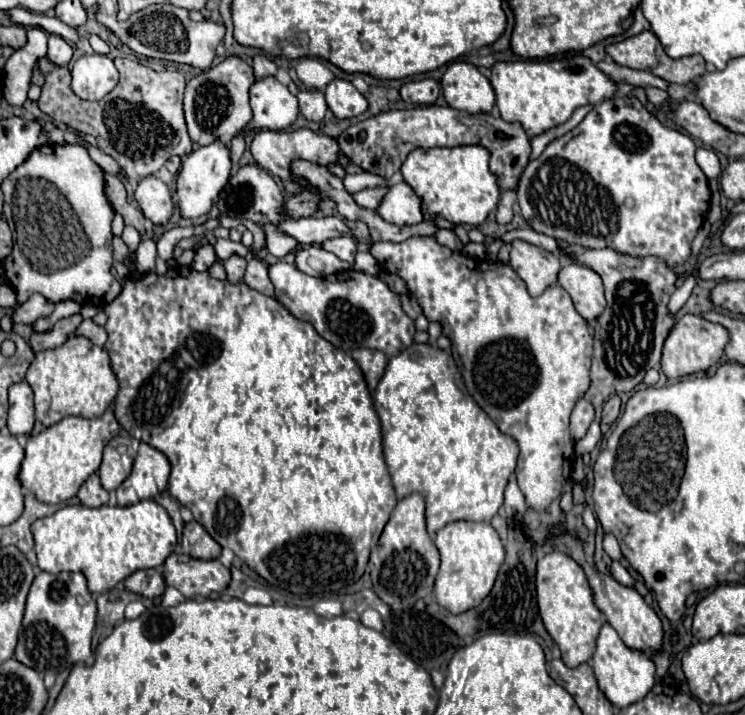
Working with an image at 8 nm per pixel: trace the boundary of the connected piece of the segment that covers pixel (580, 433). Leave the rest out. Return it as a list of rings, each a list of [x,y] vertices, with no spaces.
[[[581,398],[581,400],[575,404],[573,412],[571,412],[571,436],[573,436],[575,440],[583,438],[585,432],[587,432],[587,428],[589,428],[589,424],[593,422],[593,418],[595,418],[595,410],[593,410],[591,402]]]

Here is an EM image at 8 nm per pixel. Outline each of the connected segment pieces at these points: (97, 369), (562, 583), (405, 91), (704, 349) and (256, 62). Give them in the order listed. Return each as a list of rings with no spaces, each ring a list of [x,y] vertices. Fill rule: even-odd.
[[[73,336],[53,350],[37,352],[25,380],[33,388],[35,418],[43,426],[53,426],[65,416],[97,418],[111,406],[119,390],[107,350],[91,344],[89,338],[83,336]]]
[[[553,550],[537,562],[537,604],[549,636],[561,650],[561,660],[569,668],[587,662],[595,652],[595,640],[601,630],[601,612],[593,602],[593,590],[583,568],[567,554]]]
[[[433,78],[411,80],[401,86],[401,98],[409,104],[433,104],[439,96],[439,86]]]
[[[685,314],[675,322],[673,330],[665,340],[661,370],[665,372],[667,378],[681,378],[697,372],[705,372],[721,360],[723,348],[727,342],[729,342],[729,332],[721,324],[707,322],[695,314]]]
[[[263,54],[253,58],[253,72],[255,72],[255,80],[267,78],[267,76],[275,76],[277,74],[277,66]]]

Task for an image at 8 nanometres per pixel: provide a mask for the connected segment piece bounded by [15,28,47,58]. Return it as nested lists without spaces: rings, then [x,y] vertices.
[[[29,28],[27,30],[27,36],[29,36],[27,44],[23,48],[19,48],[15,54],[37,52],[37,58],[45,56],[45,52],[47,52],[47,34],[43,30],[39,30],[39,28]]]

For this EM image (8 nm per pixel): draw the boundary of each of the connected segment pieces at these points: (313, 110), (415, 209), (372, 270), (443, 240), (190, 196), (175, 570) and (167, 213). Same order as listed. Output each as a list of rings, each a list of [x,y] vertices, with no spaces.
[[[301,90],[297,94],[297,100],[299,100],[301,114],[307,120],[313,120],[313,122],[323,120],[323,116],[327,112],[327,102],[325,102],[325,96],[319,90]]]
[[[405,182],[389,186],[389,192],[383,198],[377,212],[383,220],[397,226],[413,226],[425,220],[425,214],[421,212],[419,196]]]
[[[359,252],[355,258],[355,270],[367,272],[367,274],[377,274],[379,266],[377,266],[377,260],[369,252]]]
[[[437,230],[435,232],[435,236],[433,236],[439,244],[443,244],[443,246],[447,246],[447,248],[451,248],[451,250],[461,250],[461,242],[459,242],[459,238],[455,236],[455,232],[451,232],[451,230]]]
[[[219,140],[191,152],[183,160],[183,166],[181,166],[179,176],[177,176],[177,198],[179,198],[177,206],[181,210],[181,216],[187,220],[197,220],[197,218],[205,216],[211,210],[211,206],[215,204],[223,186],[227,184],[229,172],[231,172],[229,148],[225,144],[221,144]]]
[[[173,552],[163,564],[163,578],[167,586],[177,588],[185,598],[193,598],[223,592],[231,582],[231,572],[219,560],[195,560]]]
[[[149,176],[141,180],[135,190],[135,200],[143,210],[145,218],[149,218],[153,224],[165,226],[169,222],[173,214],[173,200],[167,184],[159,178]]]

